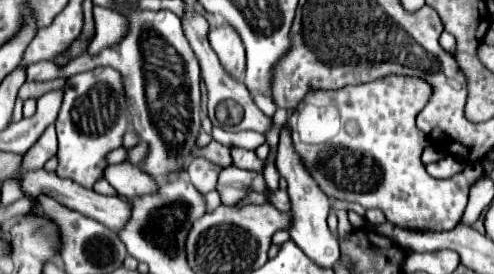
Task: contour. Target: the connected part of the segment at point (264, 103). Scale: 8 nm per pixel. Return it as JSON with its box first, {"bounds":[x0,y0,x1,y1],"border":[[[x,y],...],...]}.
{"bounds":[254,93,276,115],"border":[[[256,93],[256,95],[254,95],[254,103],[256,103],[266,115],[274,115],[274,111],[276,111],[276,103],[274,103],[272,99],[268,99],[266,95]]]}

